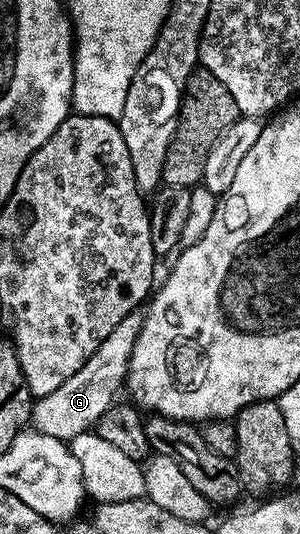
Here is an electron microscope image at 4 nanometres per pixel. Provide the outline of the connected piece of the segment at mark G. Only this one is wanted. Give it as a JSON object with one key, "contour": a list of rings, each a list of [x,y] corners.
{"contour":[[[140,310],[123,317],[123,321],[119,321],[119,325],[115,325],[115,329],[107,333],[107,341],[103,341],[99,349],[91,353],[91,357],[83,365],[83,369],[75,373],[75,377],[67,377],[67,381],[63,381],[63,385],[59,385],[55,393],[42,395],[34,402],[32,426],[44,435],[66,441],[72,441],[76,435],[96,428],[99,417],[103,417],[108,407],[114,406],[118,398],[117,390],[122,390],[131,361],[131,349],[135,349],[135,341],[144,320],[145,316]]]}

